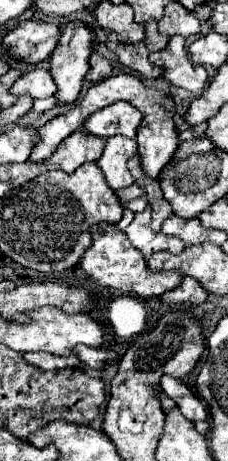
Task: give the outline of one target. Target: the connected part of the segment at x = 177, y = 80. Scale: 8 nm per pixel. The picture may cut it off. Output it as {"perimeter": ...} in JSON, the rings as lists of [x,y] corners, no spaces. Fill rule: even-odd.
{"perimeter":[[[173,35],[169,39],[169,45],[159,53],[151,53],[149,59],[151,63],[163,69],[163,79],[167,83],[187,89],[191,93],[203,91],[203,85],[207,81],[207,71],[203,65],[191,63],[185,39],[181,35]]]}

